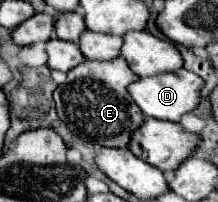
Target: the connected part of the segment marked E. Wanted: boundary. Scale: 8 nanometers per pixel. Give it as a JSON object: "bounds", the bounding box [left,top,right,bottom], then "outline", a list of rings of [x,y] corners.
{"bounds":[54,56,144,148],"outline":[[[118,56],[114,60],[108,60],[108,62],[86,60],[84,64],[80,64],[74,70],[68,72],[68,82],[64,86],[58,86],[54,90],[58,116],[70,128],[70,132],[78,138],[84,138],[88,142],[96,142],[96,144],[106,146],[106,148],[128,148],[134,130],[138,130],[144,122],[142,110],[138,108],[138,104],[132,100],[132,96],[128,92],[128,84],[132,84],[136,80],[138,80],[138,74],[134,74],[130,70],[128,62],[122,56]]]}

